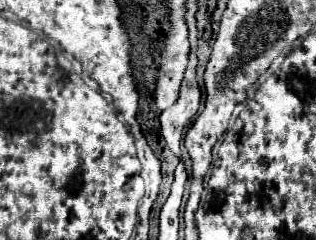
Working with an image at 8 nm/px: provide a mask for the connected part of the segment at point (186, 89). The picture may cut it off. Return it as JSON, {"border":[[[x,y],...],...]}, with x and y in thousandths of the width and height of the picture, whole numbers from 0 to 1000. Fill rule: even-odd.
{"border":[[[601,188],[601,246],[595,246],[595,279],[582,296],[563,421],[538,454],[506,471],[506,554],[513,554],[532,621],[551,646],[570,646],[576,554],[582,554],[589,521],[620,488],[627,446],[633,446],[633,371],[620,346],[620,263],[627,263],[620,196]]]}

